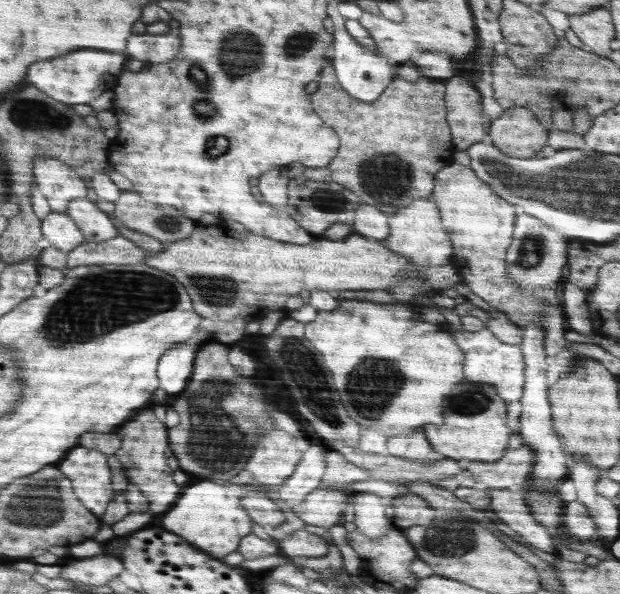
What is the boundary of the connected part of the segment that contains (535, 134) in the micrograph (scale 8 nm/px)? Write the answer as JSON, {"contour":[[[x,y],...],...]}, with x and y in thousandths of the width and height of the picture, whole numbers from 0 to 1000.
{"contour":[[[827,180],[811,187],[810,194],[798,202],[792,202],[787,214],[785,236],[811,259],[824,266],[860,264],[866,256],[882,251],[885,215],[876,215],[876,210],[865,195],[847,180]]]}

